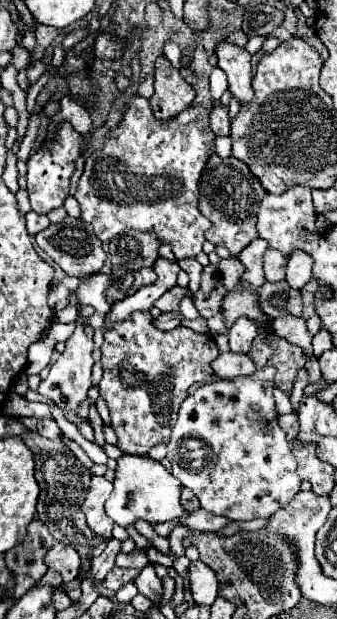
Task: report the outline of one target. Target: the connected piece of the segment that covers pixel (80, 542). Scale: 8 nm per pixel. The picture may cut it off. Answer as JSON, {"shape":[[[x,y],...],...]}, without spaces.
{"shape":[[[30,430],[24,434],[22,440],[32,450],[34,460],[36,460],[36,480],[40,484],[36,518],[44,520],[46,528],[52,532],[56,540],[70,540],[70,544],[80,552],[80,556],[88,558],[90,542],[94,540],[94,536],[92,536],[92,530],[86,526],[86,516],[82,514],[80,506],[90,488],[90,472],[72,454],[72,450],[62,442],[48,440]]]}

